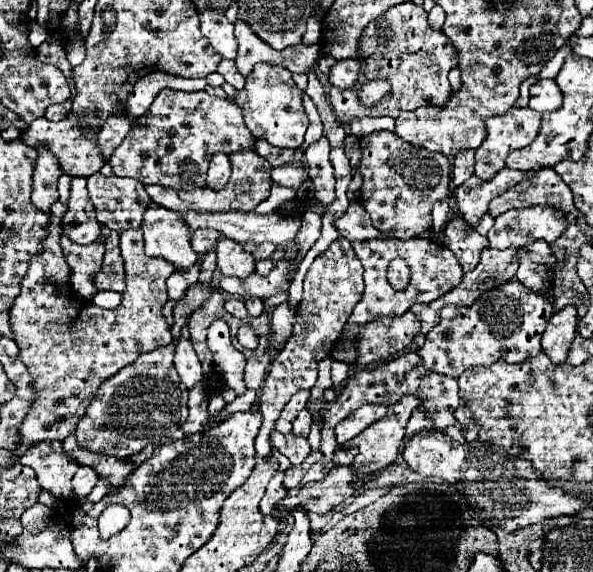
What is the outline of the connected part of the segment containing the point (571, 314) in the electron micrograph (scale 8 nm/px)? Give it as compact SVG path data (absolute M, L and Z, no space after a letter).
M567 305L561 311L555 311L543 331L541 347L543 351L555 361L563 363L567 359L567 351L571 347L571 341L575 337L577 327L577 309Z

